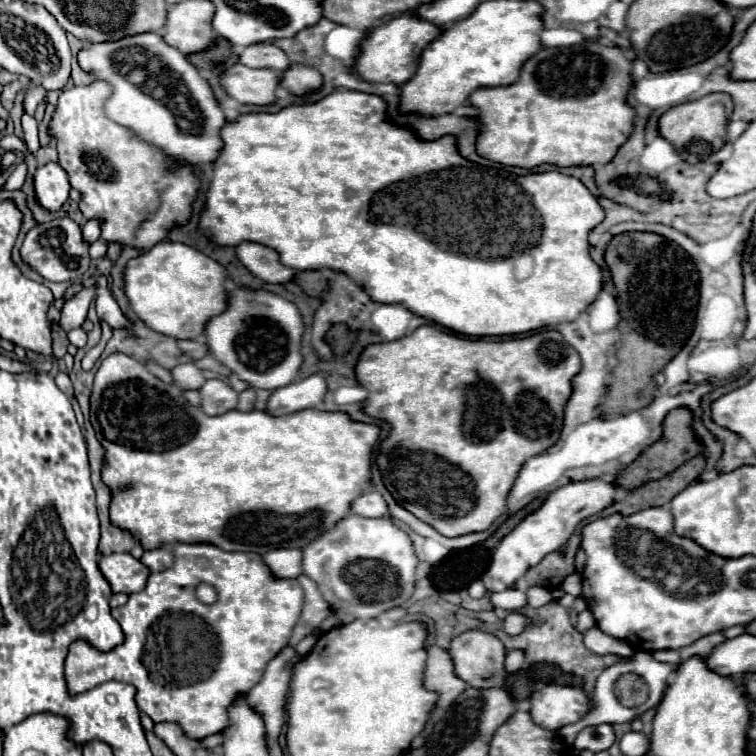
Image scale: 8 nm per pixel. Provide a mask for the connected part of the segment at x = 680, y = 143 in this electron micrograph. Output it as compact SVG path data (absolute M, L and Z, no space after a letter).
M707 94L699 100L685 102L681 106L675 106L667 110L663 116L657 120L659 136L665 138L675 146L679 156L689 162L697 164L699 160L705 160L707 156L719 152L723 148L725 132L727 132L727 120L733 112L733 100L727 94Z

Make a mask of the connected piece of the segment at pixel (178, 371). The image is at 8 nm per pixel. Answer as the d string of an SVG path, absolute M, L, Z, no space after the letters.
M187 362L187 364L179 364L171 370L171 376L173 376L173 382L181 388L181 390L199 390L205 382L205 376L203 372L193 364L193 362Z

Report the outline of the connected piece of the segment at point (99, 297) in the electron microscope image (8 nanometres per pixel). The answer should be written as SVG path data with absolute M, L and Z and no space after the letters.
M97 278L97 292L95 292L95 306L97 306L97 316L99 320L105 320L111 328L123 328L129 326L129 320L123 316L119 310L115 298L111 296L107 288L107 278Z

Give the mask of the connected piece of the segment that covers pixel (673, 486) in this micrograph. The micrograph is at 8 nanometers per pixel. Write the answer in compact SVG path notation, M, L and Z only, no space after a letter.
M701 456L685 462L683 466L679 466L675 472L667 474L661 480L653 480L643 484L641 488L627 492L623 496L621 502L611 504L609 508L605 508L599 516L611 516L611 514L621 514L621 516L631 516L639 510L645 508L655 508L655 506L663 506L667 504L673 496L677 496L687 484L697 482L697 476L701 474L705 462Z

